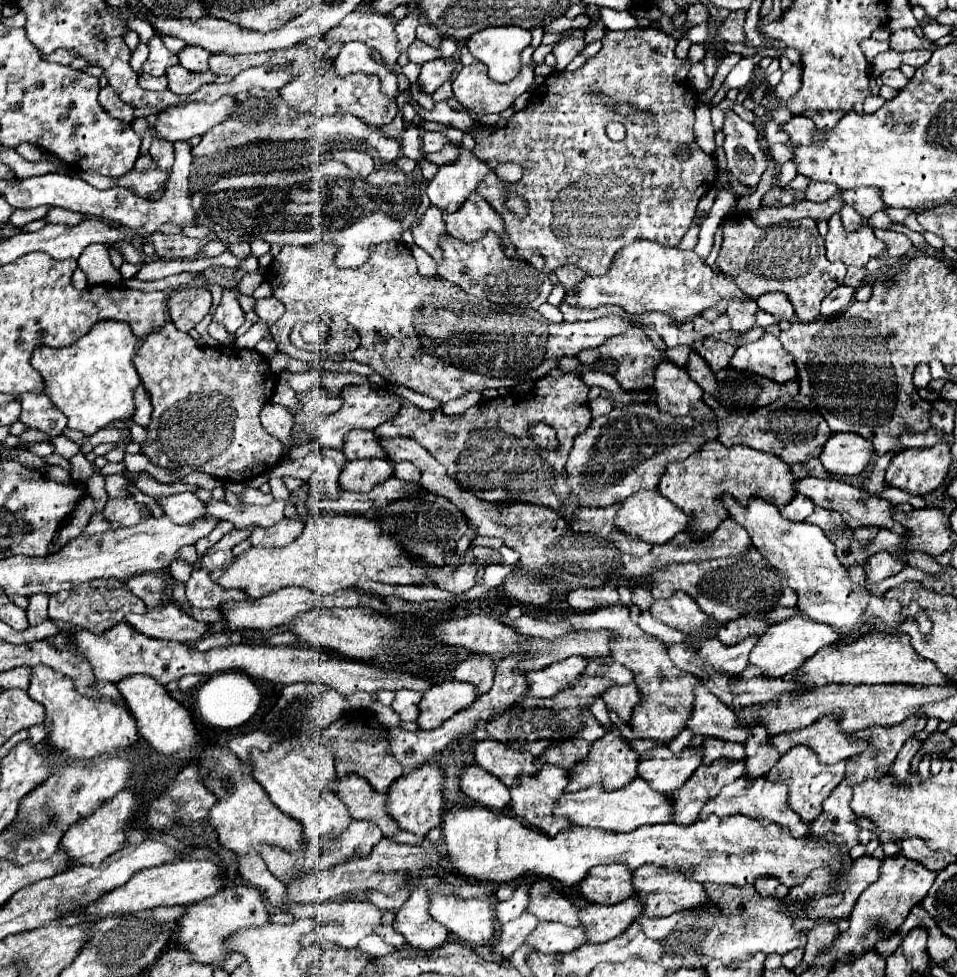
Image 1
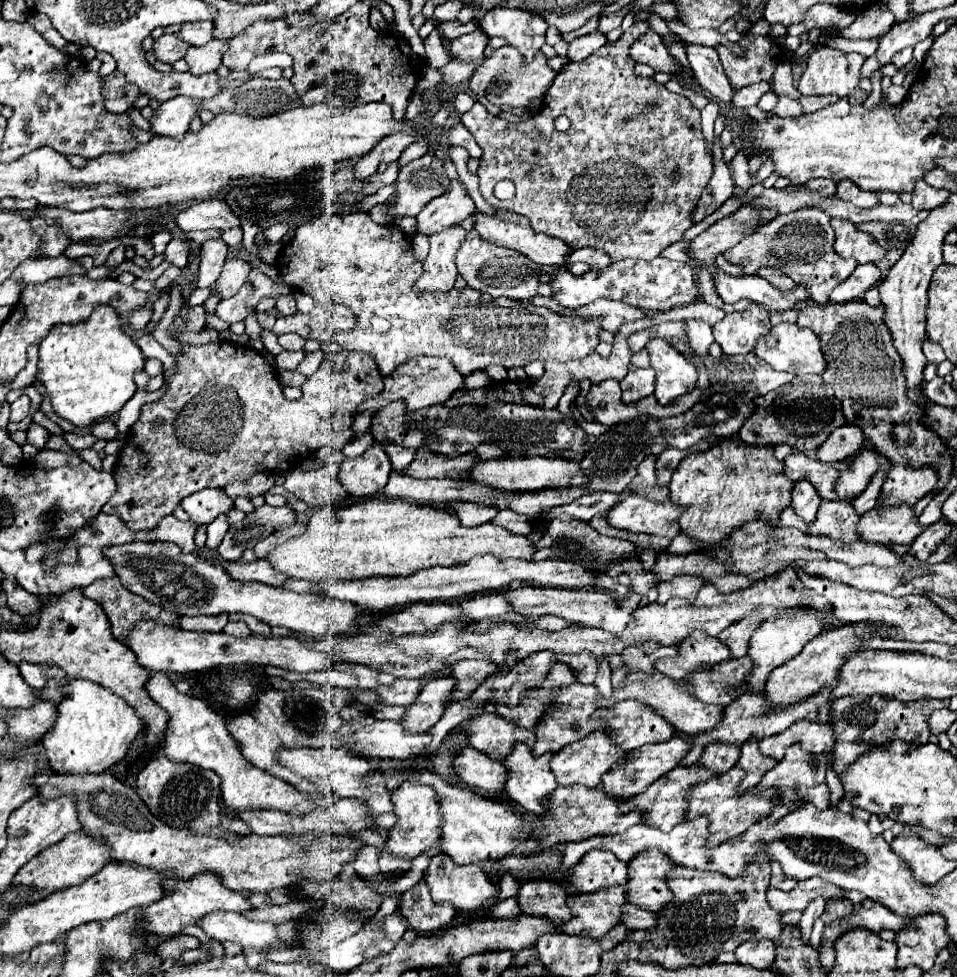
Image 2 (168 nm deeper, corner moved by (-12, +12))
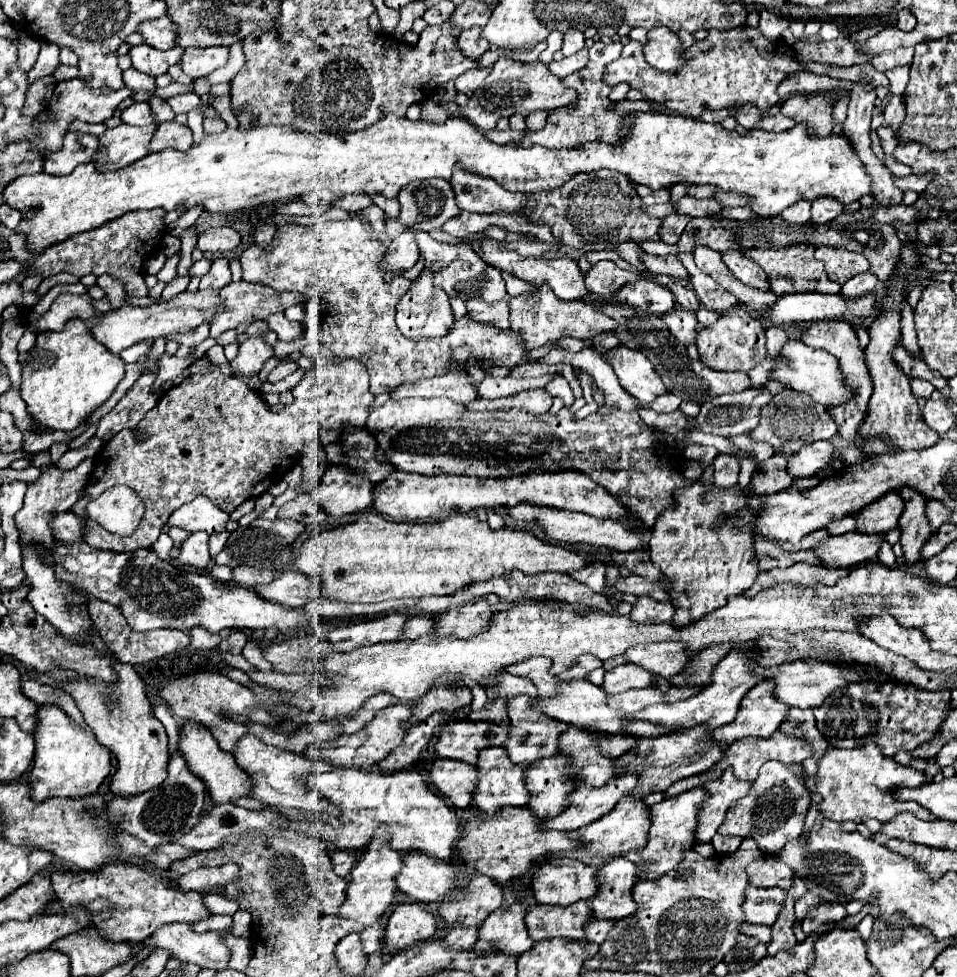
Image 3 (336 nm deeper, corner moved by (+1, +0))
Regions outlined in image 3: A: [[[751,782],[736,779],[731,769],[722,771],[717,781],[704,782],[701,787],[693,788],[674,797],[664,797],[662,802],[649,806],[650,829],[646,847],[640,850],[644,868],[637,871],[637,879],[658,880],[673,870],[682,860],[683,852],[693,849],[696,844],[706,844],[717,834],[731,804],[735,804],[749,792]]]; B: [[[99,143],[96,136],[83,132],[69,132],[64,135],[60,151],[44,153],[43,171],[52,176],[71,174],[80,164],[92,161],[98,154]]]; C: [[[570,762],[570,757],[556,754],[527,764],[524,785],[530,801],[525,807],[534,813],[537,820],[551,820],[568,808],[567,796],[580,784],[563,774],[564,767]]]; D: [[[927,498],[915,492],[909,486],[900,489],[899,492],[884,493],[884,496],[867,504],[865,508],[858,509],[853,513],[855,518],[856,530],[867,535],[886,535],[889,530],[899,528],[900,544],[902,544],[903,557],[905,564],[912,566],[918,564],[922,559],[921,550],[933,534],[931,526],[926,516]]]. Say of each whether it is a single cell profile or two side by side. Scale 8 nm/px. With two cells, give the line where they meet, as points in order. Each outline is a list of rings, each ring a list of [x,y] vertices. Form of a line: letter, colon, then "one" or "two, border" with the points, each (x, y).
A: two, border (701, 787), (706, 797), (697, 809), (697, 821), (693, 830), (693, 845)
B: one
C: one
D: two, border (899, 493), (903, 501), (903, 509), (898, 519), (899, 527)

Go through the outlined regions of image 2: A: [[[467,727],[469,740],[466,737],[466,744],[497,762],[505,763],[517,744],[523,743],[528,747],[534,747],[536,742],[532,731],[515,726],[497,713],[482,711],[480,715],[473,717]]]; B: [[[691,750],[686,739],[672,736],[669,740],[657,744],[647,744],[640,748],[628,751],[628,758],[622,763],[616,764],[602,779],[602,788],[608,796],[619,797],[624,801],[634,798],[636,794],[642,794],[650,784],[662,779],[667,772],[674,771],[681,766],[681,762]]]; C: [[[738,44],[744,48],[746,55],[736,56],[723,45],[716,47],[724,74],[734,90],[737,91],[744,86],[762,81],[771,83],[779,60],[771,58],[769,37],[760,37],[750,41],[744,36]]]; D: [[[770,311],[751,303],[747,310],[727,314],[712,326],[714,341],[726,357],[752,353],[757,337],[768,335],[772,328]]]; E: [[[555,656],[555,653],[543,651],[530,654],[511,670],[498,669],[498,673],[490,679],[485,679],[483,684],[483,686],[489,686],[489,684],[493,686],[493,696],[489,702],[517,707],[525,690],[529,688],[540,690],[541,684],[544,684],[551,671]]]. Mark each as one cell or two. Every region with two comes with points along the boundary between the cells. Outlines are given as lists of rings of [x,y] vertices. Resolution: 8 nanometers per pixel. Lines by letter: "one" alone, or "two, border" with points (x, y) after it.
A: one
B: one
C: one
D: one
E: one

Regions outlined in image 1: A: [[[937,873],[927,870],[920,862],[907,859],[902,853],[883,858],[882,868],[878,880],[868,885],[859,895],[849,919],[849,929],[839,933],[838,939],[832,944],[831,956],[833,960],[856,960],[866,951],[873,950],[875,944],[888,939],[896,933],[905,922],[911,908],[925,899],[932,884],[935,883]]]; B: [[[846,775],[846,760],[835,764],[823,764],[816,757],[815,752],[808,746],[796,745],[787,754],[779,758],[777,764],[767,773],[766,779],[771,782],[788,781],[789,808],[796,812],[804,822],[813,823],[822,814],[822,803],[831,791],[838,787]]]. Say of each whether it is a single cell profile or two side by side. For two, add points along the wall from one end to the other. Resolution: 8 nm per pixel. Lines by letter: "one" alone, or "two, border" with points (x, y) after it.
A: one
B: one

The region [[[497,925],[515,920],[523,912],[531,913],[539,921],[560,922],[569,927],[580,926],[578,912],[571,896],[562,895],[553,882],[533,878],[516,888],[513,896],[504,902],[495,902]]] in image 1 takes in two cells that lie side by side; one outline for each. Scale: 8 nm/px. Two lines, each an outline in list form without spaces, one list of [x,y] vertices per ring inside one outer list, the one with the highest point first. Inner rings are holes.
[[[533,878],[530,882],[530,903],[527,913],[539,921],[560,922],[569,927],[580,926],[578,912],[571,896],[562,895],[553,882]]]
[[[530,882],[523,883],[516,888],[513,896],[504,902],[495,902],[495,920],[497,925],[506,924],[510,920],[515,920],[527,911],[530,903]]]

